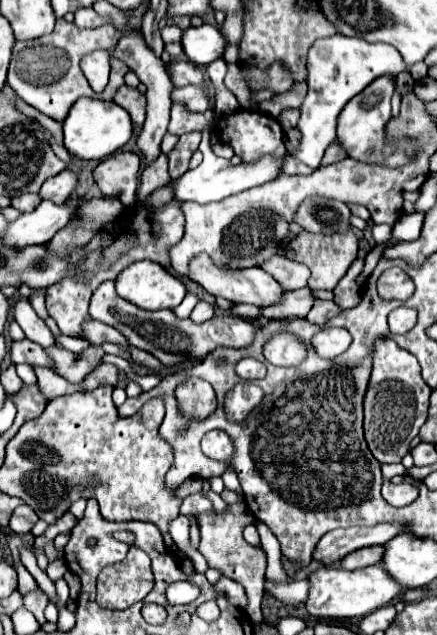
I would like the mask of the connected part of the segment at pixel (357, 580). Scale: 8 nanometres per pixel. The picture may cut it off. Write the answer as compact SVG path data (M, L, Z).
M368 566L362 570L342 570L342 568L322 568L310 574L310 594L306 608L316 618L362 618L402 594L402 586L382 568Z

